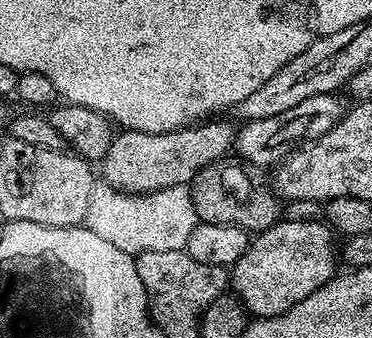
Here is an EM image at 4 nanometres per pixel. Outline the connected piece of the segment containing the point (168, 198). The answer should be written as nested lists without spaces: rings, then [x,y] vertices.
[[[101,181],[91,193],[91,201],[87,201],[84,226],[89,227],[91,233],[99,233],[103,241],[111,241],[115,249],[123,249],[136,257],[151,249],[182,250],[198,222],[195,205],[185,187],[168,187],[162,191],[149,191],[146,195],[126,195]]]

